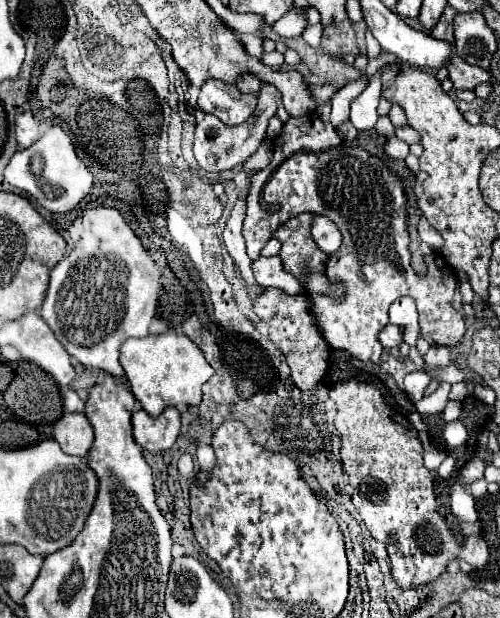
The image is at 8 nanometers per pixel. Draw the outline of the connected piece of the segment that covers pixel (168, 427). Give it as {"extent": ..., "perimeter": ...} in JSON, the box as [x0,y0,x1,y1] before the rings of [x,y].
{"extent":[132,407,180,453],"perimeter":[[[168,407],[162,415],[150,417],[144,409],[132,415],[134,421],[134,441],[152,453],[170,449],[176,443],[180,433],[180,413],[174,407]]]}

